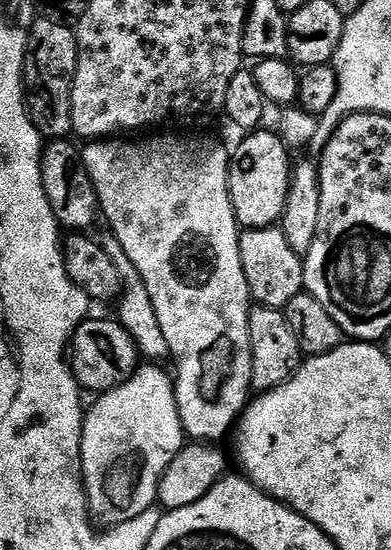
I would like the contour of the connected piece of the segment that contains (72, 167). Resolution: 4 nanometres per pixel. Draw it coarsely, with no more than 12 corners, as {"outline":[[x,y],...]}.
{"outline":[[50,140],[42,185],[59,228],[86,234],[100,220],[79,145]]}

